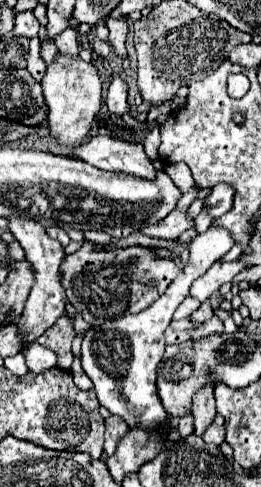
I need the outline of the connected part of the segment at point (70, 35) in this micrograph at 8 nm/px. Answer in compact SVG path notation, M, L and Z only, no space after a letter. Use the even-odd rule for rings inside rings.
M66 29L62 34L56 36L55 44L60 52L71 54L73 59L79 56L76 32L74 30Z

